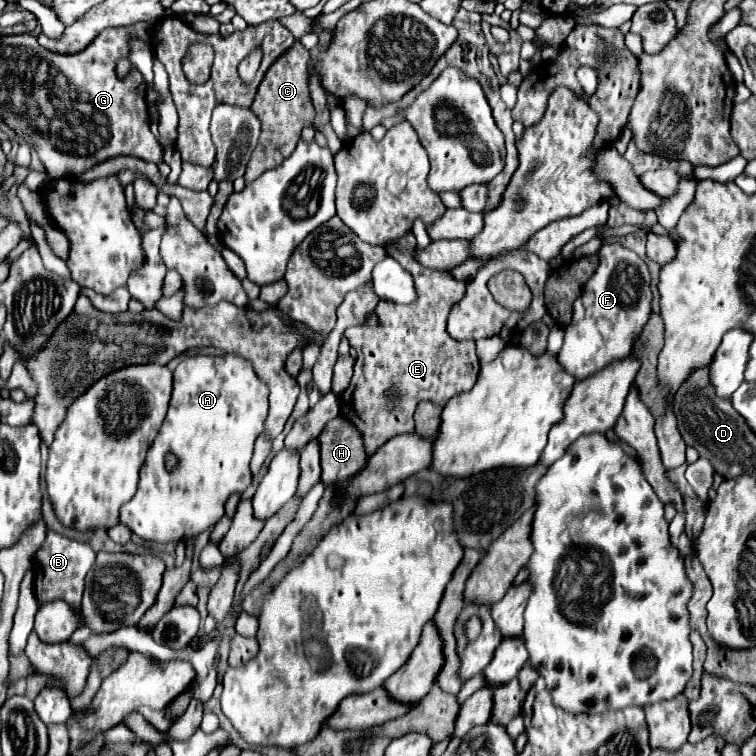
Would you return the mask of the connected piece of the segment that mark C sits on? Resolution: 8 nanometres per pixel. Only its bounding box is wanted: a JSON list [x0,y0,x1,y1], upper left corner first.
[245,43,315,183]

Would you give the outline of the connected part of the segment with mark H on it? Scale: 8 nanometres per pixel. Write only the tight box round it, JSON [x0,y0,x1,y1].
[317,417,367,485]

